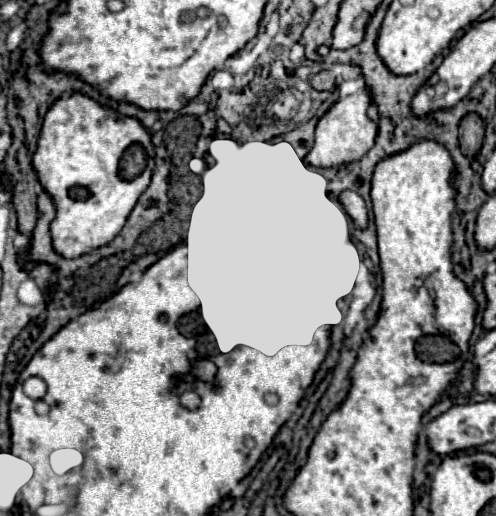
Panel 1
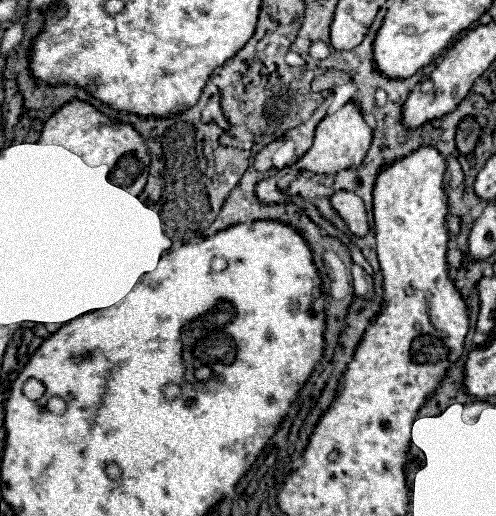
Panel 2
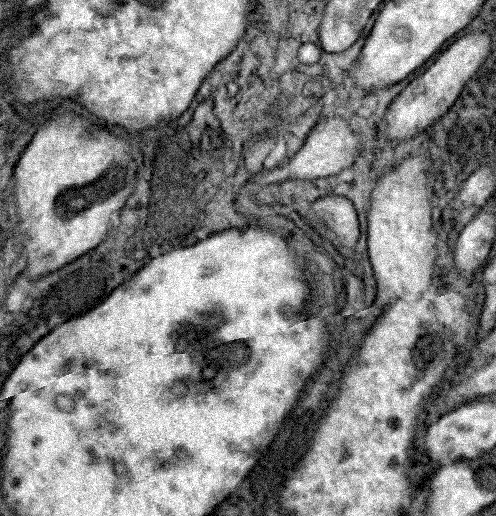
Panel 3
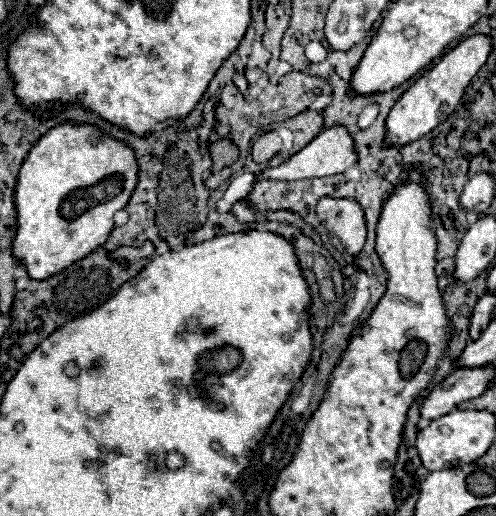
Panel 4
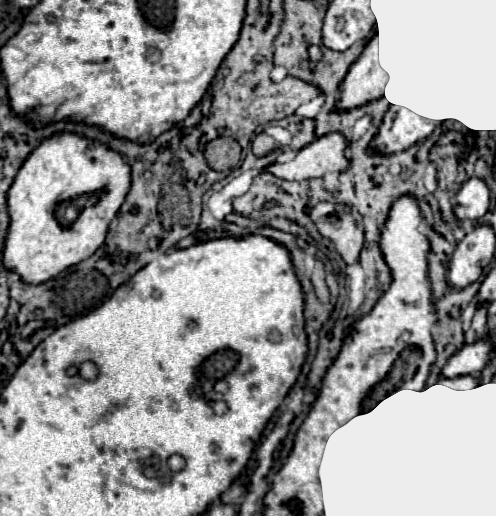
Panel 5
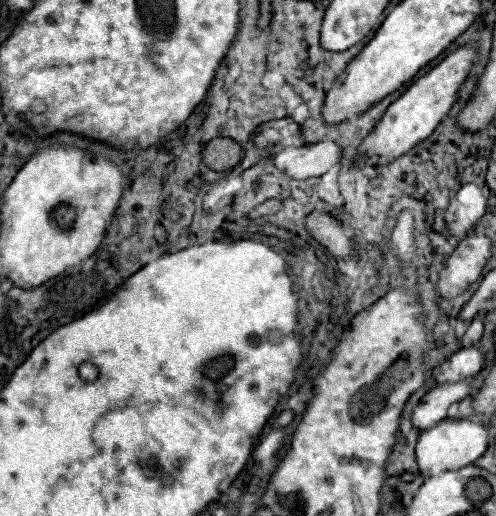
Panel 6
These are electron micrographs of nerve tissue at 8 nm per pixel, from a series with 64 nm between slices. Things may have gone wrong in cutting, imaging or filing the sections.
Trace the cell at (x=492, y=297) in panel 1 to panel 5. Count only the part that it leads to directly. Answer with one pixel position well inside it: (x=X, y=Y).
(x=479, y=324)

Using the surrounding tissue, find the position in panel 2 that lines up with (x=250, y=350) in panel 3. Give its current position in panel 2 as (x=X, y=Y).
(x=242, y=353)

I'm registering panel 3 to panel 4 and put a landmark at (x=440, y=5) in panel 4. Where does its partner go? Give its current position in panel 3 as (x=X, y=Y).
(x=432, y=8)

